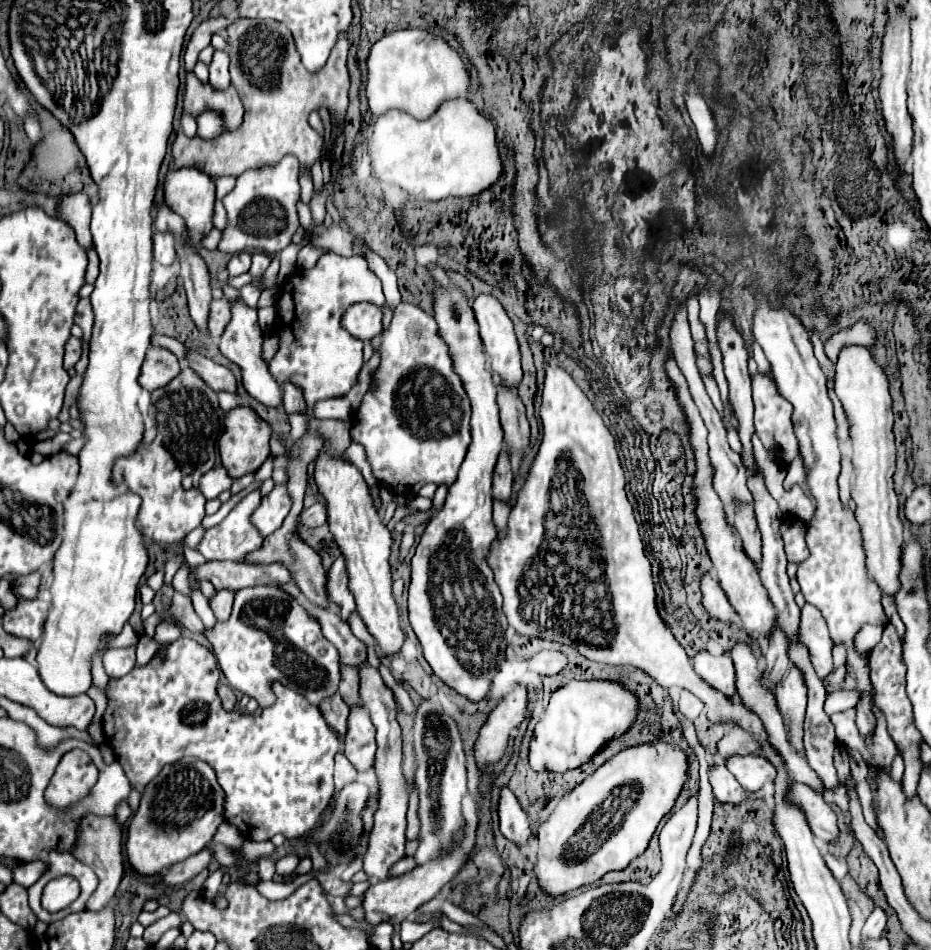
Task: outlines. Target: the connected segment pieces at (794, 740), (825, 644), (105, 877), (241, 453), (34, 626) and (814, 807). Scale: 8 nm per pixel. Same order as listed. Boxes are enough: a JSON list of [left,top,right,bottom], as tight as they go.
[[774,668,806,754],[798,604,832,680],[74,816,124,912],[220,406,270,478],[2,598,50,644],[786,784,838,842]]

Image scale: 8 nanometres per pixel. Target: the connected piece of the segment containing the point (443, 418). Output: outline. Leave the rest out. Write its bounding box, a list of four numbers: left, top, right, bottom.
[352,302,470,496]

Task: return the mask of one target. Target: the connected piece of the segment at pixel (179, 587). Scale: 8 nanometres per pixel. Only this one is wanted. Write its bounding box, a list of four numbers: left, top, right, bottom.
[172,566,194,596]

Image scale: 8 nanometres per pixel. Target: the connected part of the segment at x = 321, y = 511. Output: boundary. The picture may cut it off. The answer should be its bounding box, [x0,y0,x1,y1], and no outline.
[298,504,326,528]

